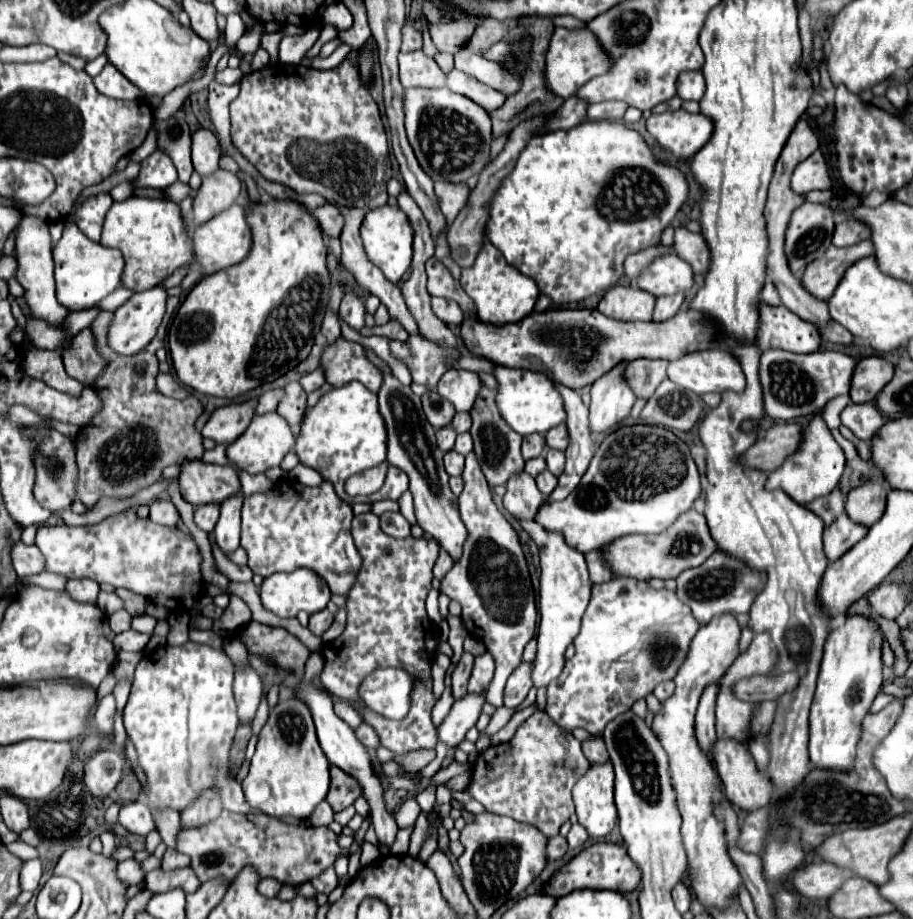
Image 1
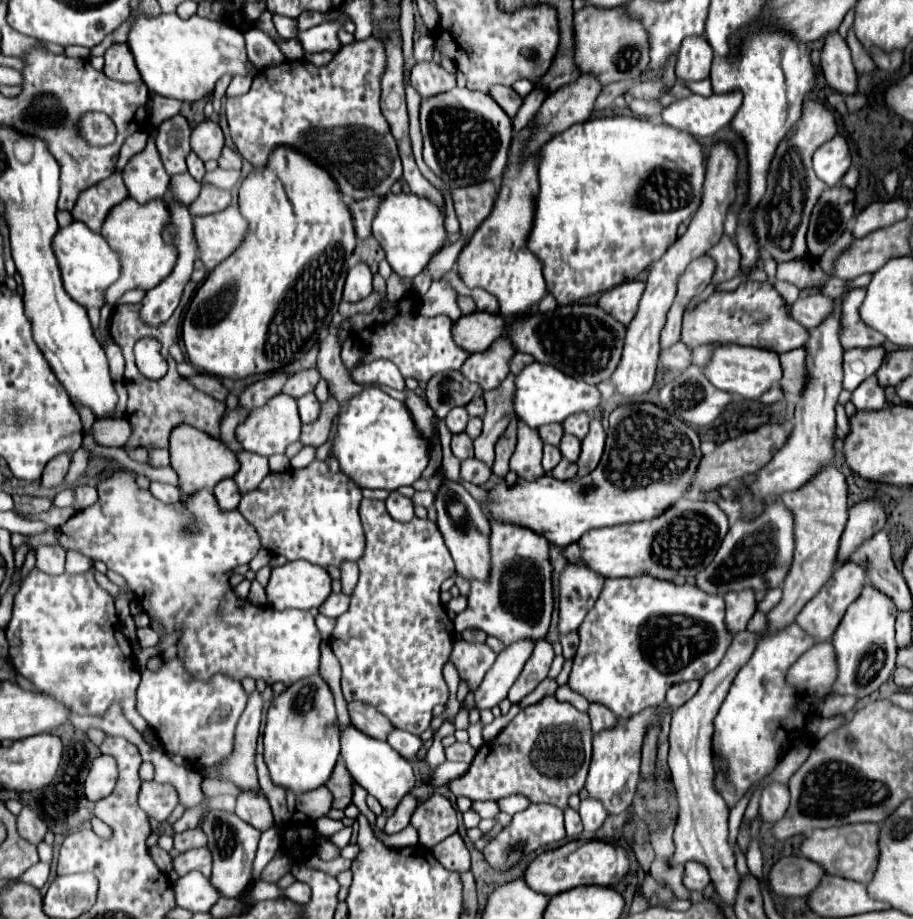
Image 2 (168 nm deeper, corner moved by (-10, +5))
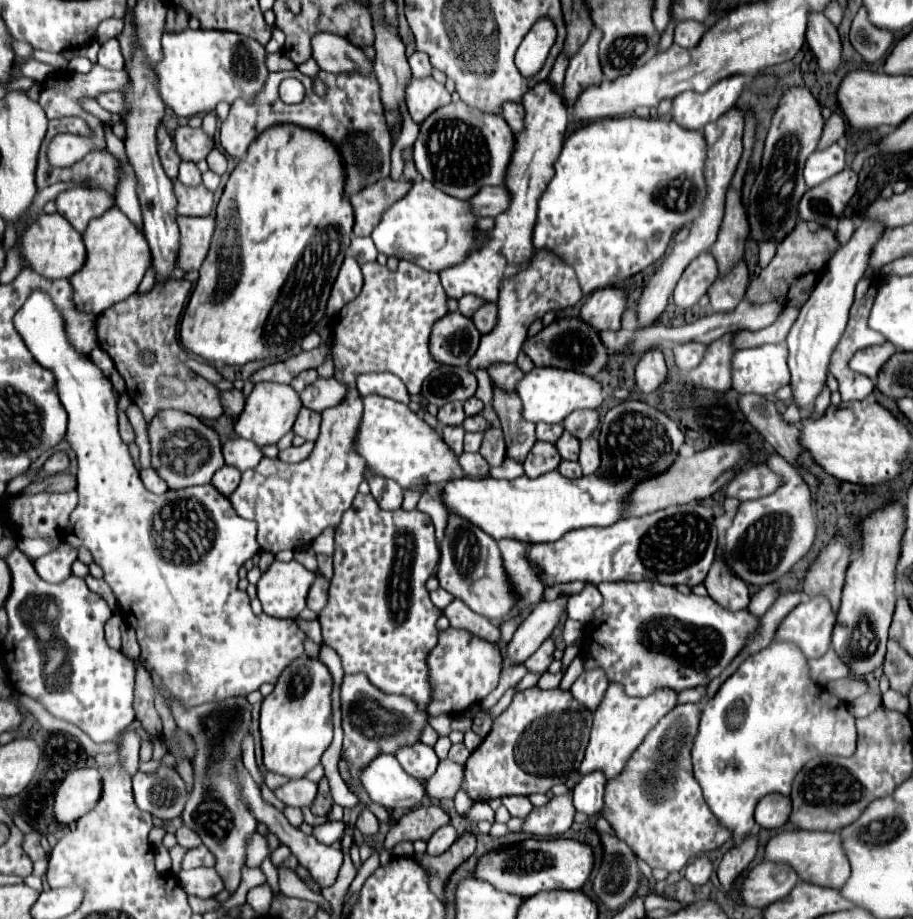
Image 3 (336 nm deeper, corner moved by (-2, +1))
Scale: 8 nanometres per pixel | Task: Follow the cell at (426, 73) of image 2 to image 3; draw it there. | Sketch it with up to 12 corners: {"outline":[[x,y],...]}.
{"outline":[[411,78],[405,100],[421,124],[439,106],[451,102],[435,78]]}

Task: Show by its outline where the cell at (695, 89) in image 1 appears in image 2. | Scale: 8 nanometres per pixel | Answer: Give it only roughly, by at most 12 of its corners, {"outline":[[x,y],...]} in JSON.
{"outline":[[687,36],[679,48],[677,78],[709,76],[713,52],[705,36]]}

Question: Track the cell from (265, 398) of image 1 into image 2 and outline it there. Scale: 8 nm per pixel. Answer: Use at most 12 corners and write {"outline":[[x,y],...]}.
{"outline":[[315,368],[293,374],[283,392],[301,398],[315,390],[319,372]]}

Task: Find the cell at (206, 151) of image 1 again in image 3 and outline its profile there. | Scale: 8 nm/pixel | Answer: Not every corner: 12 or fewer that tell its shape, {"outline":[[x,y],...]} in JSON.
{"outline":[[201,128],[175,130],[175,146],[183,160],[205,160],[213,138]]}

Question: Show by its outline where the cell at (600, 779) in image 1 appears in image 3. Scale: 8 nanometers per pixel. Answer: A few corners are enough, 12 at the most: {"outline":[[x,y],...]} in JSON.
{"outline":[[609,684],[579,774],[615,780],[677,692]]}

